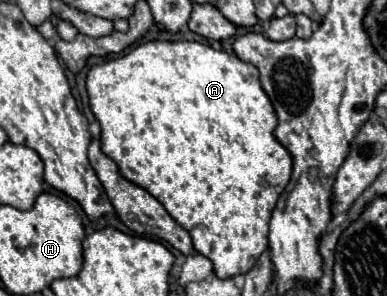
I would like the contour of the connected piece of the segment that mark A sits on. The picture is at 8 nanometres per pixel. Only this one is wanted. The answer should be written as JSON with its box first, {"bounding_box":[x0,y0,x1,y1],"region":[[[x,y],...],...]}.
{"bounding_box":[86,42,292,278],"region":[[[146,42],[120,58],[92,66],[88,72],[88,78],[86,78],[86,88],[90,94],[92,112],[102,126],[102,136],[100,136],[102,152],[118,164],[120,174],[126,180],[148,190],[156,200],[162,202],[166,212],[184,230],[188,230],[194,250],[212,260],[216,276],[234,278],[238,274],[246,274],[248,268],[252,268],[252,264],[256,264],[256,260],[260,258],[260,252],[264,252],[264,248],[268,248],[268,220],[270,220],[276,200],[282,194],[282,190],[286,188],[286,184],[290,180],[290,172],[292,172],[292,156],[274,136],[278,118],[276,118],[276,110],[274,110],[272,102],[268,100],[266,92],[260,86],[258,70],[252,64],[242,62],[238,56],[218,52],[218,50],[210,48],[208,44],[200,44],[200,42]]]}

